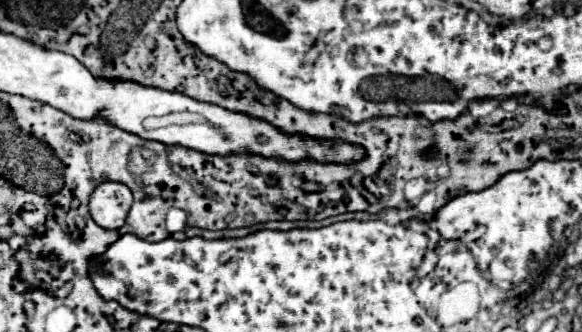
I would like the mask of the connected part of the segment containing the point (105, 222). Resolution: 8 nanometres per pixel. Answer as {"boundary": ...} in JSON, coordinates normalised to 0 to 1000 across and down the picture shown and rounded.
{"boundary":[[[175,548],[155,596],[155,645],[162,669],[182,693],[213,681],[227,620],[227,578],[206,548]]]}

